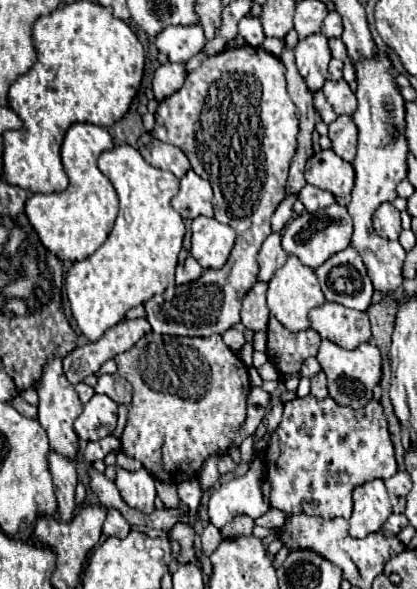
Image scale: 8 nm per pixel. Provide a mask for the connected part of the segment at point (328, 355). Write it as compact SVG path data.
M322 339L316 359L320 361L322 371L328 377L330 397L336 399L340 405L350 405L356 409L356 407L364 407L372 399L372 389L380 381L380 363L382 363L382 355L376 345L360 343L356 349L348 351L328 339Z

